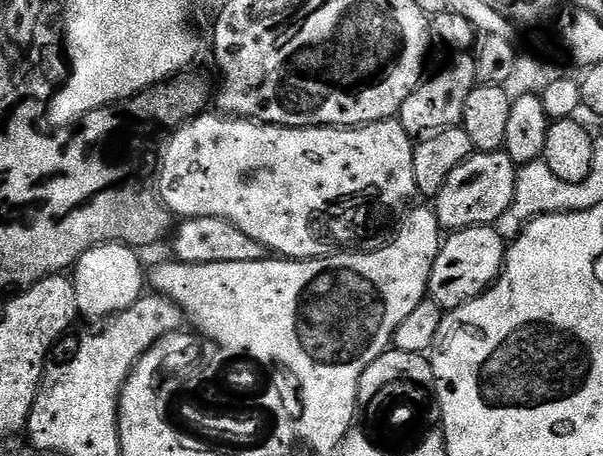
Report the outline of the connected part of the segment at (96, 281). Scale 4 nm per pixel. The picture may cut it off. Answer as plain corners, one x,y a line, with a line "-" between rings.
106,242
103,246
94,246
73,267
72,281
74,295
78,301
79,315
84,319
98,318
105,320
132,308
136,300
143,297
144,270
138,259
139,251
132,246
124,246
121,242

